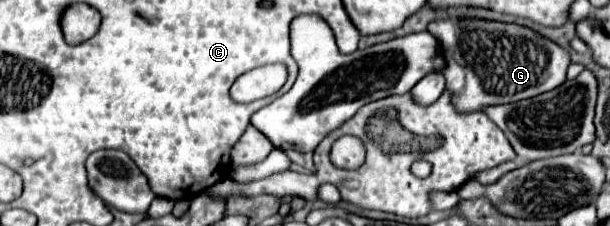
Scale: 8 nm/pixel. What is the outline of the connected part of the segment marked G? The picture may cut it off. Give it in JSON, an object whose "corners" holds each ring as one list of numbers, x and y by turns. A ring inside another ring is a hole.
{"corners":[[447,19,431,23,429,33,441,43,447,61,443,75,459,111,481,111,487,105,515,103,551,91,565,81,569,53,527,27]]}

